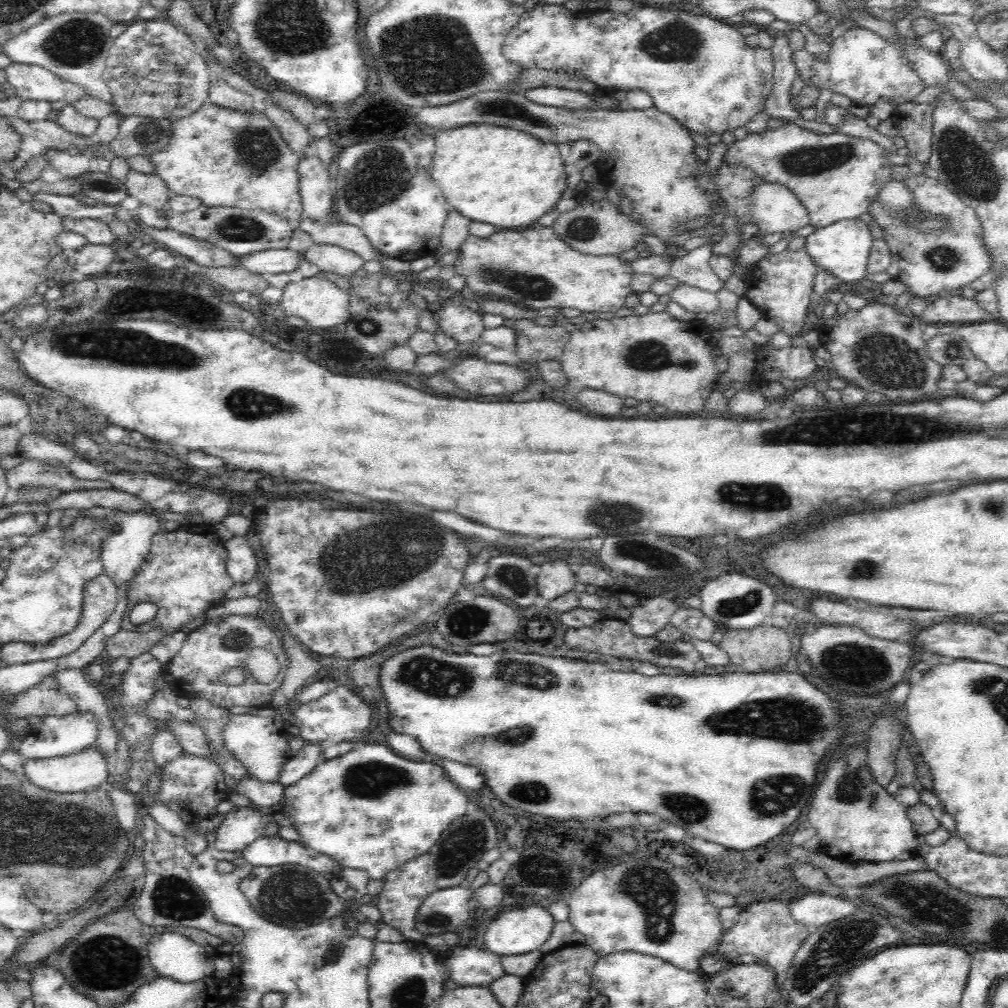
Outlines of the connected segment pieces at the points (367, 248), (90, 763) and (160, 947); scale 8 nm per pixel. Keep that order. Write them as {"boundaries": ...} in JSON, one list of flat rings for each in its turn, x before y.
{"boundaries":[[[303,217,298,229,311,234,316,243,336,244,355,252,365,262,384,260,385,257,388,257,376,250,376,247,372,247,372,243,368,236,364,235,364,231,353,224,335,222,332,226,324,226]],[[95,745,90,746,84,752,72,755,44,758,44,760,23,760,21,766,24,769,25,779,30,784,40,788,40,790,57,792,58,794,88,792,96,788,101,782,106,781,107,778,107,760,95,749]],[[164,932,154,936,147,949,152,968,162,976,189,983,213,974,216,953,202,948,182,934]]]}

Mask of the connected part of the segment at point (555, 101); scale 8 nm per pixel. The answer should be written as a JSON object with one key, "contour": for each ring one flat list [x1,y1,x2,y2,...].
{"contour":[[538,87,524,93,525,97,534,104,547,107,564,107,579,109,582,107,596,107,590,101,592,95,582,94,558,87]]}

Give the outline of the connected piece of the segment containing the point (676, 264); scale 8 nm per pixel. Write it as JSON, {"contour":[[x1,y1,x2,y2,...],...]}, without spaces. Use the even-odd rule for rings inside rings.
{"contour":[[702,245,695,249,678,252,669,263,669,276,678,282,695,286,705,291,718,294,724,288,724,281,712,270,709,260,713,255,712,245]]}

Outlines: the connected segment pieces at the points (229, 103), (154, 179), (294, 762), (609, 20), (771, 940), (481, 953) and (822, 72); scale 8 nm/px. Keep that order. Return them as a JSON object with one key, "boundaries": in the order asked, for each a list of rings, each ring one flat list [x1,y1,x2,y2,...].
{"boundaries":[[[225,78,210,82,207,98,212,104,238,111,251,111,254,109,252,95,232,87]],[[129,170,126,175,126,186,129,187,127,194,136,197,141,205,160,212,169,203,170,192,159,176,133,170]],[[306,742,294,752,293,757,282,768,280,782,284,786,292,786,298,780,314,772,314,768,321,763,324,754,324,748,320,743]],[[634,2,634,6,628,14,612,13,610,10,602,10,595,13,592,17,578,18,573,11,565,9,562,5,546,5,538,4,530,12,523,12,519,21,514,25,514,28,505,36,505,42,502,48,504,58,522,69,530,67,539,68,540,70,553,70,554,72,576,72,580,76,593,82,597,88,614,88,622,89,630,92,632,90,644,90,653,100,653,106,662,112,667,112,676,120,680,121,690,132,704,136,707,138,712,134,726,134,726,132,734,132,736,128,745,126,750,122,750,119,759,112,765,110,765,100,772,86,773,77,773,57,771,50,762,49,759,47,748,47,744,40,744,36,740,35,734,25,728,24,723,20,716,20,707,16,690,16,695,14,691,9,684,7,682,9,668,10,666,8,654,7,654,4,640,4]],[[760,901,744,907,736,924,724,932,722,938,718,940,716,948,718,948,720,958,734,963,738,963,740,956,744,956,744,954,754,955,759,963,774,969,776,972,774,984,780,990,786,979,785,972,791,963,793,954,806,940,806,936,809,936,808,928,798,924,790,916,789,904,782,903,782,901]],[[456,947,443,960,449,977,460,987,489,987,505,975,501,957,484,949]],[[850,27,837,38,833,38,830,47,827,64,805,49,793,54,796,70,803,76,805,83,812,83,818,89,830,86,834,92,848,96,852,102,868,106,879,100,893,104,912,101,926,88,912,70,912,65,908,65,908,59,904,59,900,53,900,46,890,45,875,33,860,27]]]}

